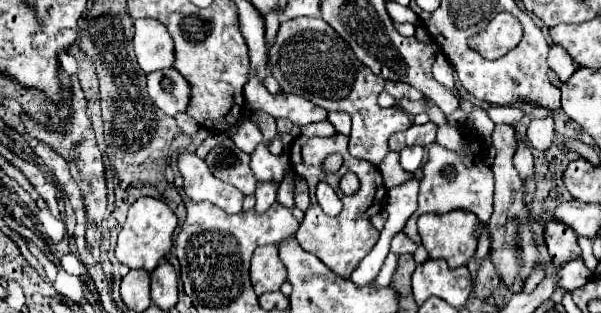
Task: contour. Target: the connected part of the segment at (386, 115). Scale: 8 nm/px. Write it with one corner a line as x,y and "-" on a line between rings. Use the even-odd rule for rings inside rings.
294,18
280,24
276,44
268,52
272,76
278,78
284,92
302,96
324,110
340,110
352,116
350,154
378,166
388,154
388,138
394,132
408,130
412,120
402,108
380,108
378,94
384,90
380,80
364,66
352,48
322,18

